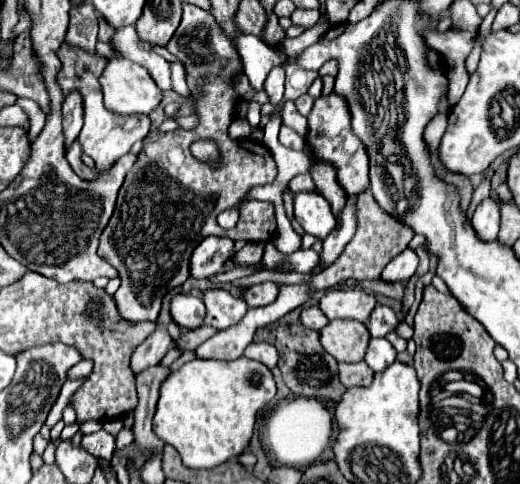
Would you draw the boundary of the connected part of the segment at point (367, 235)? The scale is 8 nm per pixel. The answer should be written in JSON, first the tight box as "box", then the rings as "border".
{"box":[231,192,413,290],"border":[[[363,192],[359,194],[357,198],[357,206],[359,206],[359,212],[357,212],[357,232],[355,236],[351,238],[351,242],[345,246],[343,254],[339,256],[339,260],[335,260],[335,264],[331,264],[327,270],[323,270],[320,274],[310,273],[296,273],[296,272],[276,272],[263,270],[249,277],[238,279],[231,283],[234,289],[241,286],[250,286],[267,281],[274,282],[276,284],[300,284],[303,282],[310,283],[315,290],[327,290],[327,288],[333,288],[337,284],[341,284],[343,280],[347,278],[355,278],[355,280],[375,280],[381,276],[383,268],[399,254],[403,252],[411,238],[413,238],[413,228],[409,228],[407,224],[403,224],[401,220],[393,218],[391,214],[383,212],[379,208],[379,204],[375,202],[375,198],[371,196],[371,192]]]}

